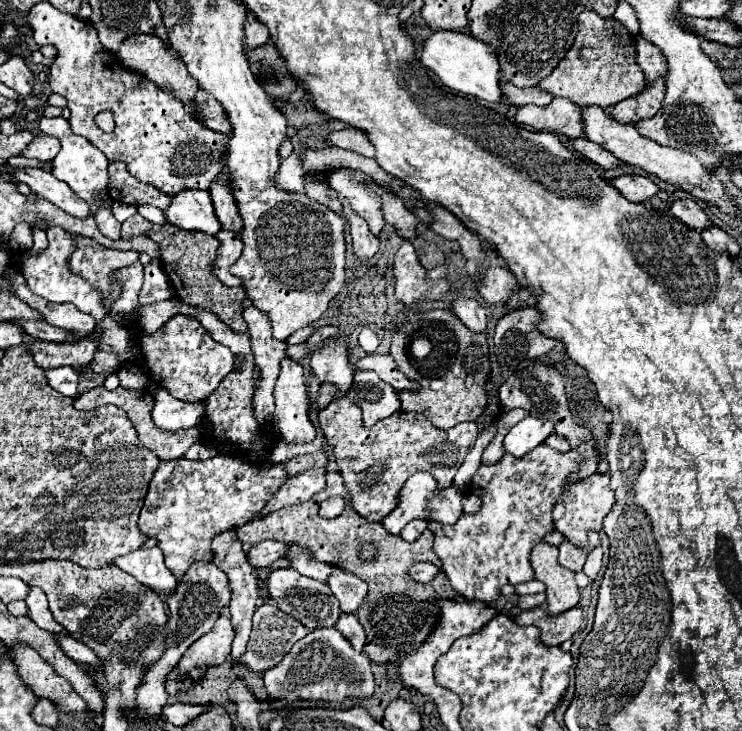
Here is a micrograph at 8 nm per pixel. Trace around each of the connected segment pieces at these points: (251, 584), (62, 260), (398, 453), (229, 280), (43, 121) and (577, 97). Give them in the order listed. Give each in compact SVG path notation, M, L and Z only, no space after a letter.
M225 530L225 532L217 534L211 542L211 550L213 550L213 562L227 574L229 584L231 584L229 610L231 610L231 622L235 628L235 642L233 642L233 650L231 650L231 660L237 662L241 658L241 654L245 654L245 644L247 644L249 634L251 634L251 616L257 608L259 578L257 578L257 572L253 570L253 566L245 560L245 552L241 548L241 542L237 540L235 530Z
M53 226L47 230L47 238L49 238L49 244L45 248L45 252L39 252L35 258L18 257L19 268L27 280L27 286L39 294L39 296L45 296L45 300L49 302L71 302L75 304L79 310L95 316L97 322L101 322L103 318L107 318L107 308L103 306L103 298L101 298L101 292L91 286L87 280L83 280L81 276L73 274L71 268L69 268L69 256L73 254L75 250L75 238L65 232L61 226Z
M347 396L333 400L325 410L319 412L319 426L323 428L333 450L355 512L369 522L381 522L385 512L395 508L401 486L419 470L433 472L441 486L449 486L479 434L475 422L461 422L451 430L439 430L427 420L425 414L403 410L367 428L363 424L359 406Z
M217 232L215 238L219 240L219 250L217 250L217 258L215 264L211 268L211 272L225 284L225 286L237 286L237 278L231 276L229 268L233 266L233 262L241 256L241 248L243 242L237 240L237 236L233 236L233 232Z
M59 116L59 118L39 118L37 128L43 134L59 138L59 142L61 142L61 150L59 150L59 154L51 162L53 164L51 174L57 180L67 182L69 188L73 192L77 192L77 196L81 196L91 208L93 208L95 194L99 194L101 198L107 198L107 182L109 182L109 176L107 176L107 164L109 164L109 160L107 160L107 156L103 156L103 152L97 150L95 146L91 146L89 140L73 134L71 128L69 128L69 122L63 116Z
M583 12L577 40L559 66L543 78L539 86L553 96L573 100L581 108L599 106L603 110L641 94L647 88L647 82L635 60L635 36L631 36L631 32L627 32L627 28L615 18L599 18L595 12Z

